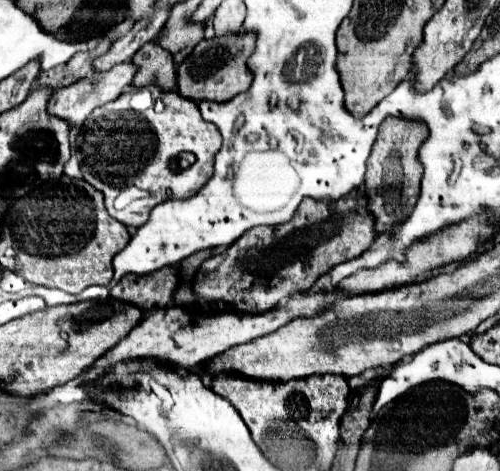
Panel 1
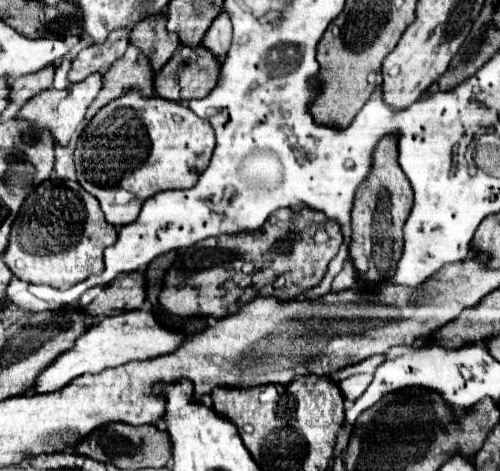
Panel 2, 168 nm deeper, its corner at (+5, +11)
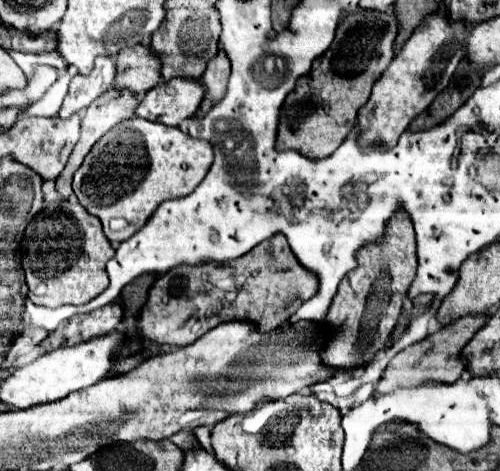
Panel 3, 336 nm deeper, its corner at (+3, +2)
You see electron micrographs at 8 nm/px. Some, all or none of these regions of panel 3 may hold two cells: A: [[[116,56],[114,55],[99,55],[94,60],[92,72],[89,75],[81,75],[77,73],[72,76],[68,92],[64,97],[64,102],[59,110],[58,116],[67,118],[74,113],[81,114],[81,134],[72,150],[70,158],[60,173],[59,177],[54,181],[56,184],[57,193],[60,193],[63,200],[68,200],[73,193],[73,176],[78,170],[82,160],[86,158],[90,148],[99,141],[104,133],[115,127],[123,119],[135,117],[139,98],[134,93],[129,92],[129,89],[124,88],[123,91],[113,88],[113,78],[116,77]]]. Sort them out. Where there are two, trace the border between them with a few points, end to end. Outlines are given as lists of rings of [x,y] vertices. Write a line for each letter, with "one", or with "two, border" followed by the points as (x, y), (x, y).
A: two, border (112, 88), (110, 87), (98, 96), (80, 113)

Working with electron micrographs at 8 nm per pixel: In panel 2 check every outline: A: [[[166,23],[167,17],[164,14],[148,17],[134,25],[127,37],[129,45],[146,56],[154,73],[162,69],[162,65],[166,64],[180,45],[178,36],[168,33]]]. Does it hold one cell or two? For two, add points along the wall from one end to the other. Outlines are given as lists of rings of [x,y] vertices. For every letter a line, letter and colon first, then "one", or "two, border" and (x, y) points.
A: one

